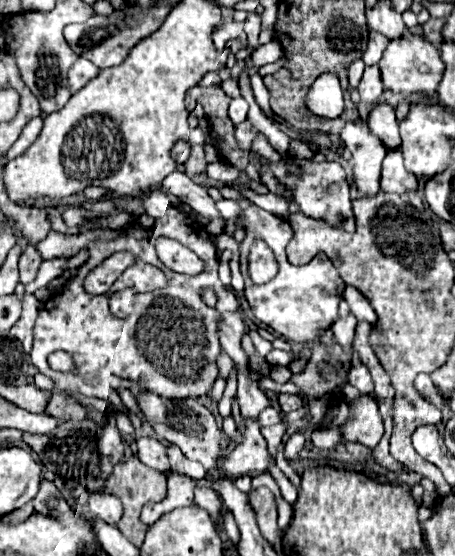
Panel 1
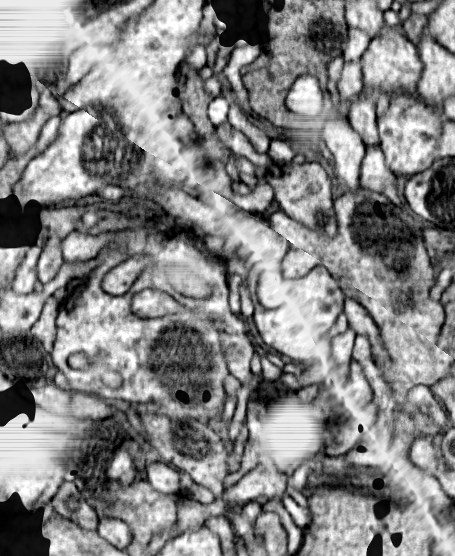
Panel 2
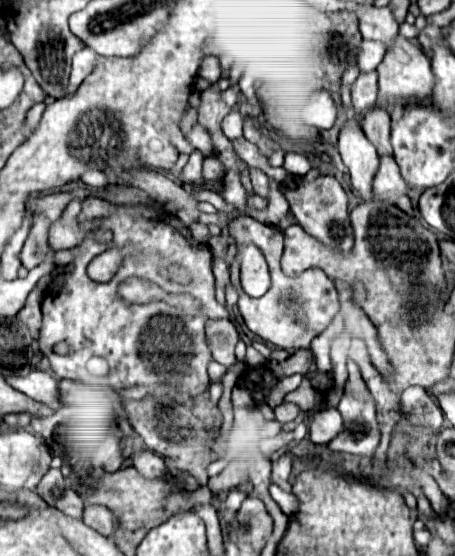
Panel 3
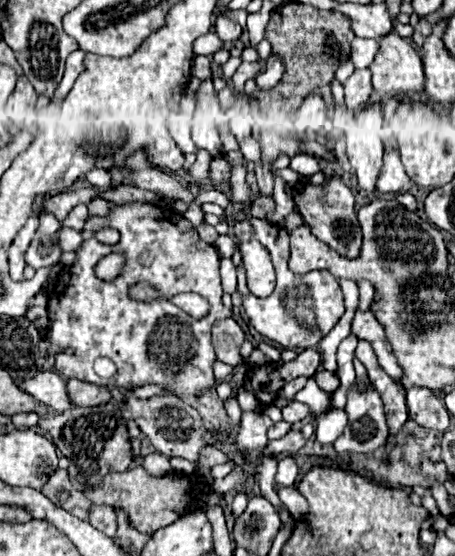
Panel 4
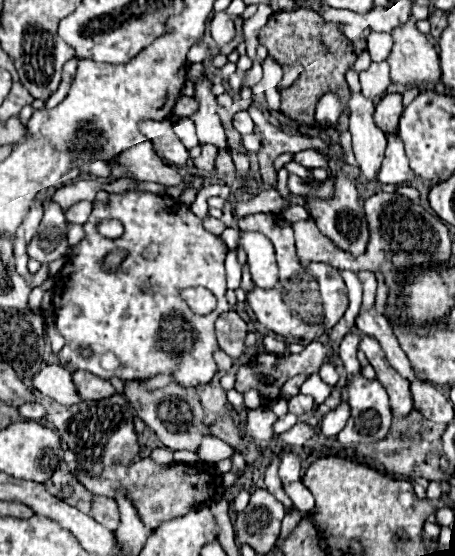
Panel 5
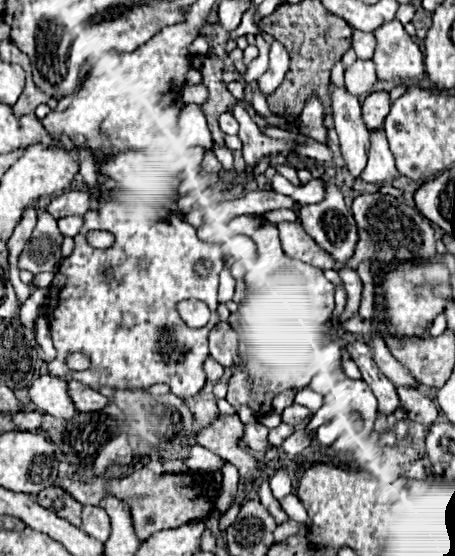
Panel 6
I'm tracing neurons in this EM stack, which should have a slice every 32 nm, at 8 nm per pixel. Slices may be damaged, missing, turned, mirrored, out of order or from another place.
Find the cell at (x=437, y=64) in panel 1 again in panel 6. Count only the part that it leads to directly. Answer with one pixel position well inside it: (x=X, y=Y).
(x=397, y=57)

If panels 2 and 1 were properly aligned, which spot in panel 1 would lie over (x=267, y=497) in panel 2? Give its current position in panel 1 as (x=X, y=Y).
(x=257, y=472)

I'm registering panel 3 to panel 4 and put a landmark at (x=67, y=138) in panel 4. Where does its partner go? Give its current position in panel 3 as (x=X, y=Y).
(x=60, y=140)

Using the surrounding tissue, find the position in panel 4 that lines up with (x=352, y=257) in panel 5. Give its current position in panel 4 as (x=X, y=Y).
(x=348, y=264)

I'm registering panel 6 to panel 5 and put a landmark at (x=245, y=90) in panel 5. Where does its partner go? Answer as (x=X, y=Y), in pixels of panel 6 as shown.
(x=252, y=79)

